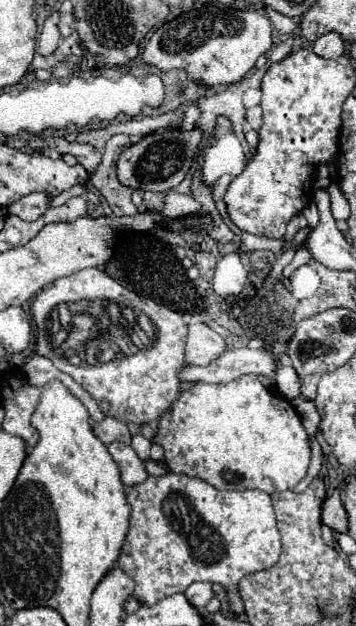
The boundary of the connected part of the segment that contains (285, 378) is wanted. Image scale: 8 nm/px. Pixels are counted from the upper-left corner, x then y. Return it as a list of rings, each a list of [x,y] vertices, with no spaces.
[[[277,367],[277,373],[275,373],[275,388],[278,393],[281,393],[285,399],[295,399],[301,395],[299,391],[299,375],[295,373],[293,367]]]

